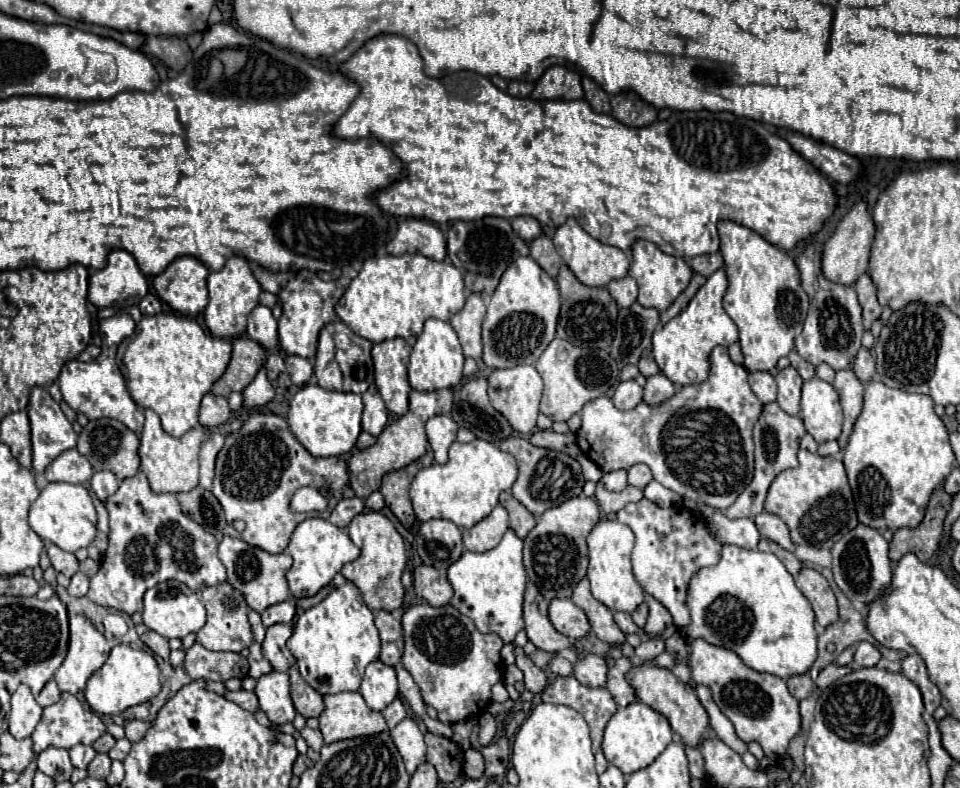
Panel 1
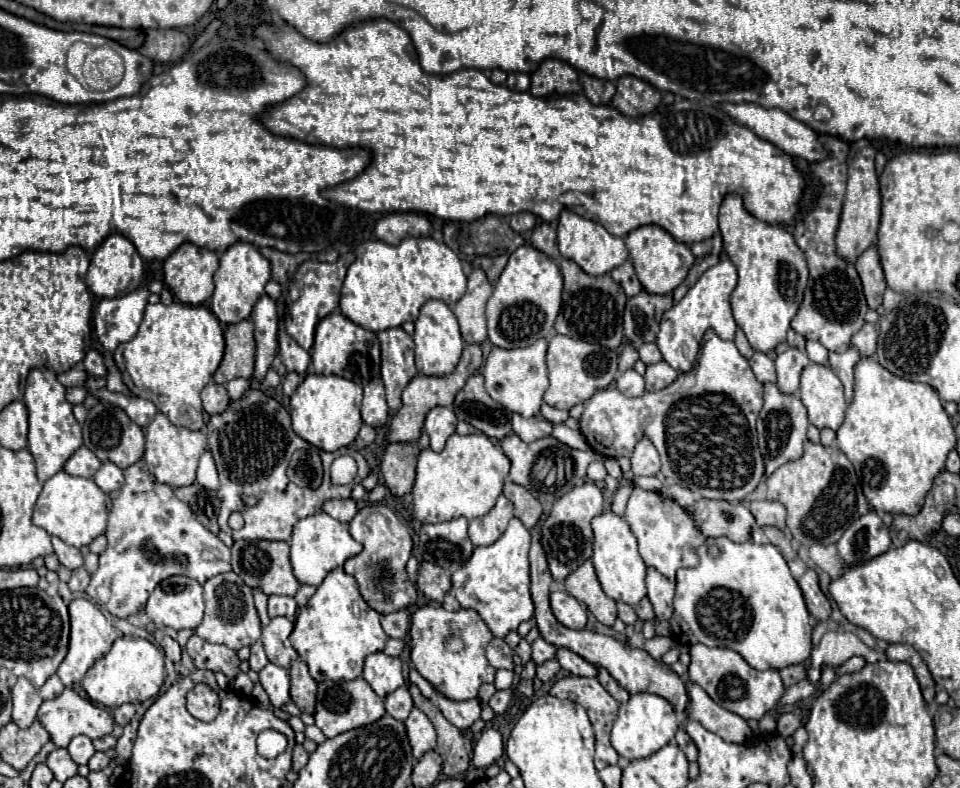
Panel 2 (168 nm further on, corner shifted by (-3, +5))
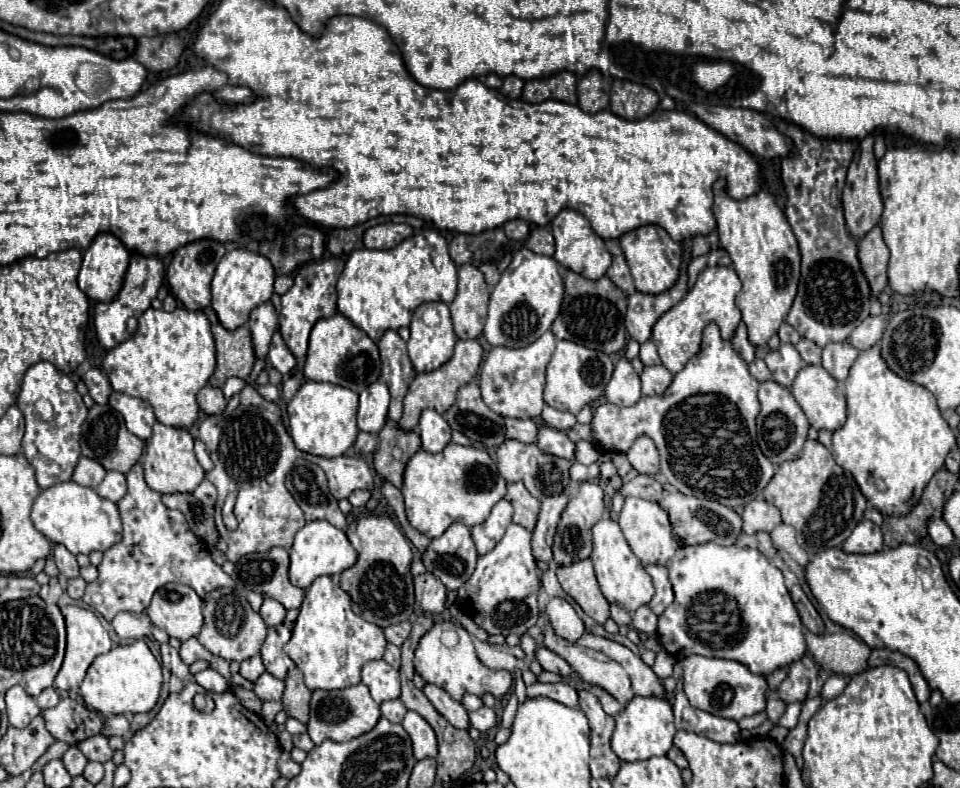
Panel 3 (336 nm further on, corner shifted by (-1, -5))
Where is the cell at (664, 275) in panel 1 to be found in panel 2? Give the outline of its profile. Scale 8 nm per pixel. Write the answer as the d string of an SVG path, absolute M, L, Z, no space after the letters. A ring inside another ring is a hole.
M657 224L639 226L637 230L629 232L629 236L625 238L625 244L629 250L629 260L635 266L637 278L641 280L643 288L651 294L673 292L683 282L683 278L687 276L689 268L695 262L695 256L691 254L689 246L683 242L677 242L667 230L663 230Z

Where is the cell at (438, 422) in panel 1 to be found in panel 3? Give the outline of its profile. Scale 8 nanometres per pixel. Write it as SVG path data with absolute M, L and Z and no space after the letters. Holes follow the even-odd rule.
M425 410L421 414L419 434L421 434L423 450L431 452L431 454L441 452L451 442L451 428L449 428L447 420L435 410Z

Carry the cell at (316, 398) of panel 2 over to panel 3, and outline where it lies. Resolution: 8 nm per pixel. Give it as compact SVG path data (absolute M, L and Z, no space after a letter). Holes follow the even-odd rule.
M307 380L287 406L289 428L291 428L295 446L315 456L325 456L325 458L343 456L353 446L359 434L357 422L355 422L357 406L359 406L357 392L337 384Z

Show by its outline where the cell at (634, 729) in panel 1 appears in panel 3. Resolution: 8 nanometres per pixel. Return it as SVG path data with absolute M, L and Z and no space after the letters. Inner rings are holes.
M635 696L621 714L615 716L615 732L611 738L611 748L621 762L647 760L651 756L665 756L673 746L675 726L673 726L673 708L669 700L663 698L643 698Z

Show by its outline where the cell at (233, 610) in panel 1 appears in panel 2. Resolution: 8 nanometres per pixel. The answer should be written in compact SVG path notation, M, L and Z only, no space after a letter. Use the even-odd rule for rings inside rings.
M235 572L217 574L217 576L209 578L203 584L203 596L205 596L205 618L195 630L197 636L201 636L203 640L213 642L213 644L223 644L231 650L251 646L259 640L261 620L255 610L255 604L253 604L251 588L239 576L235 576Z

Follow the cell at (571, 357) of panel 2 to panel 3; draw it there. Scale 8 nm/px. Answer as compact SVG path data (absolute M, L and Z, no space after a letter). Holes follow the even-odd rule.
M559 340L557 348L547 366L547 384L545 384L545 402L561 412L577 414L583 406L601 398L605 386L613 374L613 360L597 350L589 350L581 344Z

